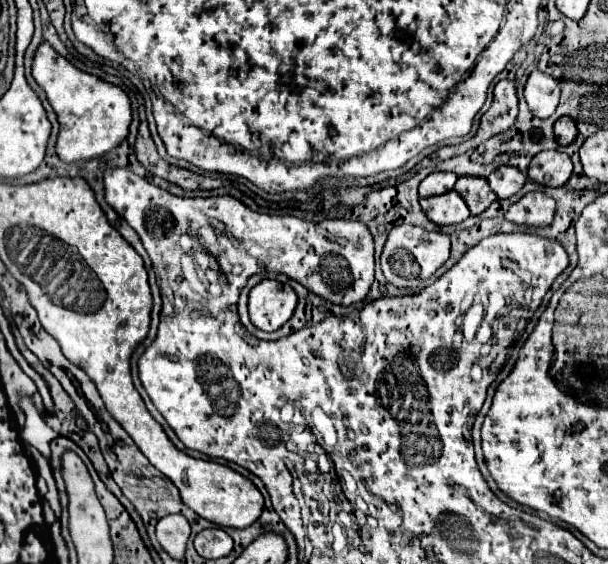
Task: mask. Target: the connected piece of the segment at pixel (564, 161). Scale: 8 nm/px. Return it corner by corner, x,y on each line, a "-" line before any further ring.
541,151
531,159
529,179
545,187
561,187
569,181
573,173
573,163
567,153
561,151

